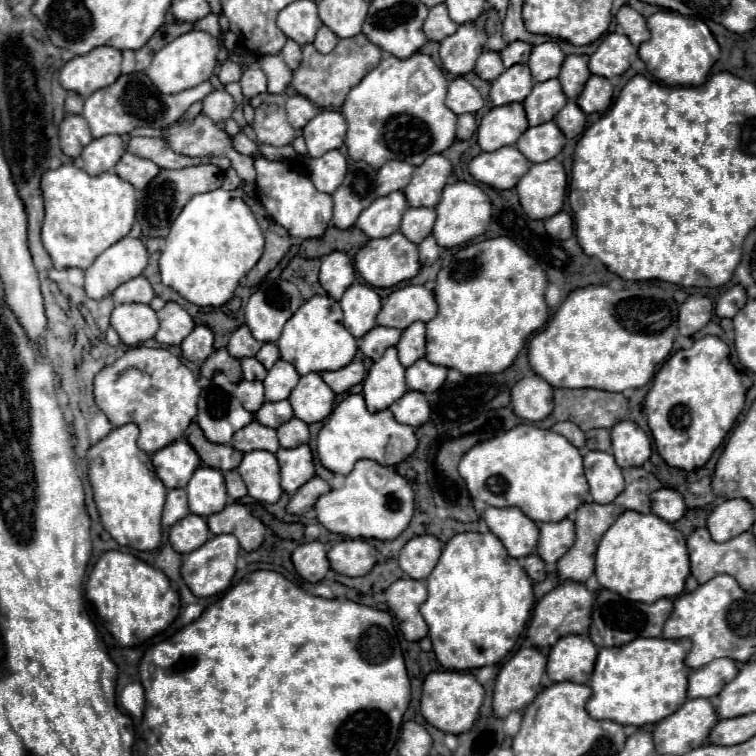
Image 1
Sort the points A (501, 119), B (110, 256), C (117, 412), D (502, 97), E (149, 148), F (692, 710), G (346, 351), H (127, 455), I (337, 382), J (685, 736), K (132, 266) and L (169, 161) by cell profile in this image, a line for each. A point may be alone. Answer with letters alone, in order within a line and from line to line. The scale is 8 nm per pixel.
A
B K
C
D
E L
F J
G
H
I

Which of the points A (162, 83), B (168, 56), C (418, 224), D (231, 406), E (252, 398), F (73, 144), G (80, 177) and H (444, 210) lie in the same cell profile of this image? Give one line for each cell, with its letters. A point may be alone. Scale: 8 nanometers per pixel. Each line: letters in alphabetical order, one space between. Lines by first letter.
A B
C
D
E
F
G
H

